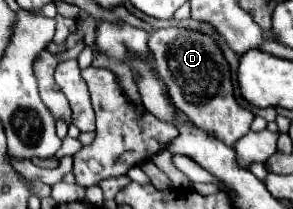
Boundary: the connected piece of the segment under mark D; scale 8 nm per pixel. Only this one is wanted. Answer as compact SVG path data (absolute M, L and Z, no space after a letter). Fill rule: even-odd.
M176 27L150 33L148 43L156 55L156 69L170 91L172 103L182 109L196 127L208 131L212 137L220 139L228 147L234 147L234 143L250 131L254 115L250 109L244 109L236 103L228 63L216 43L198 31Z

